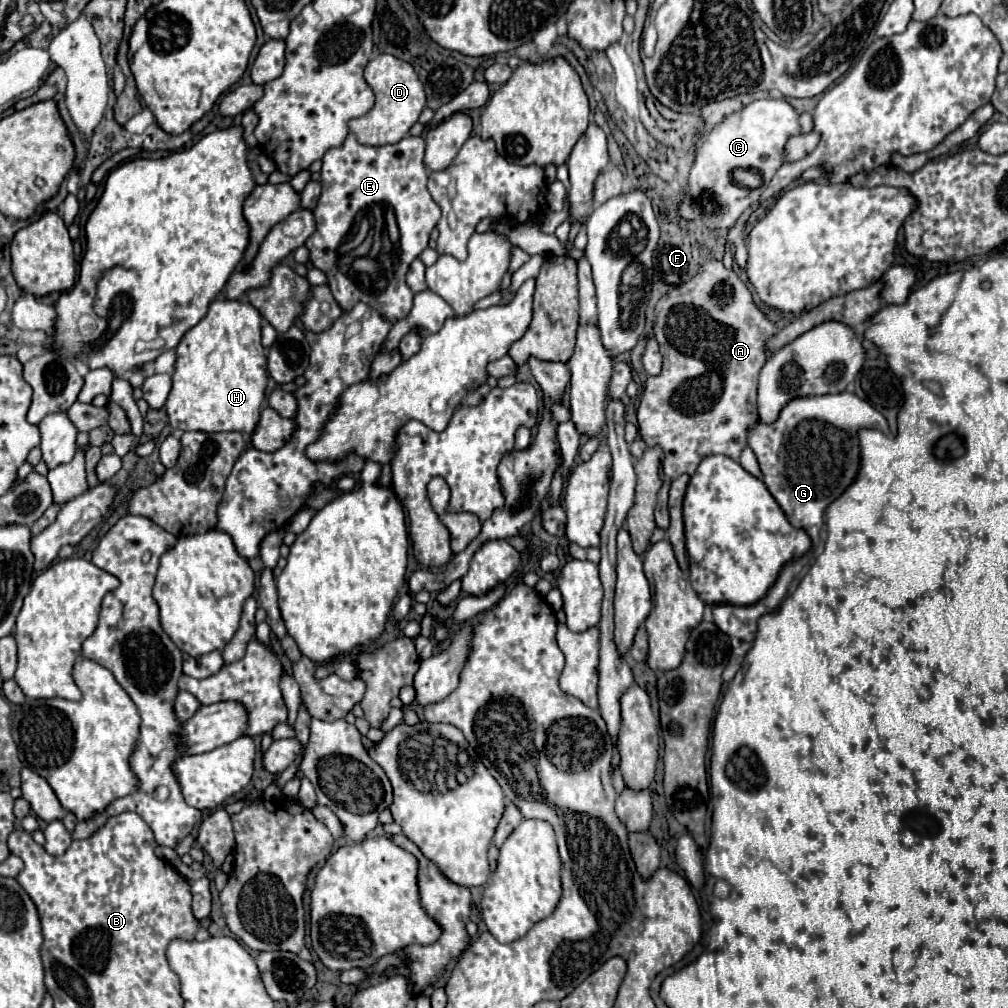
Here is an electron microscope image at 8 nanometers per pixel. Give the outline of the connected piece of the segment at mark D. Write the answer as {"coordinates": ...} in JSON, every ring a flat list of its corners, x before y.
{"coordinates":[[383,53,367,63,365,81,369,83,369,87,375,93,375,105,363,117,351,119,347,123,349,131,355,133,359,143,371,145,371,147,381,147,381,145,401,141,409,133,413,123,417,123,417,119,425,107,425,89,419,81,417,73,413,71,413,67,407,61,401,61,393,55]]}

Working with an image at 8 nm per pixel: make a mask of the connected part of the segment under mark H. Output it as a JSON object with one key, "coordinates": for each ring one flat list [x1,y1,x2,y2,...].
{"coordinates":[[215,299,209,305,207,315,185,333,177,345,177,363,173,373,173,389,167,397,165,409,169,423,179,431,239,431,253,433,261,415,261,401,267,389,267,355,261,345,261,315,259,311,243,301]]}

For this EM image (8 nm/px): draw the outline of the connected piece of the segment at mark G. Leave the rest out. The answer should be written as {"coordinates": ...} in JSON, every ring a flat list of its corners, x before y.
{"coordinates":[[837,393,837,395,821,395,821,397,801,397,791,401,779,419,771,425,757,423,749,431,749,447,757,455,763,481,769,489,769,493,775,497,779,507,785,511,789,523,797,529,803,529,811,541,813,547,819,543,819,531,823,527,823,515,825,509,857,479,859,463,861,463,861,451,859,451,859,437,857,433,861,429,877,429,885,435,889,435,887,419,873,409,867,401,859,399,853,393]]}

